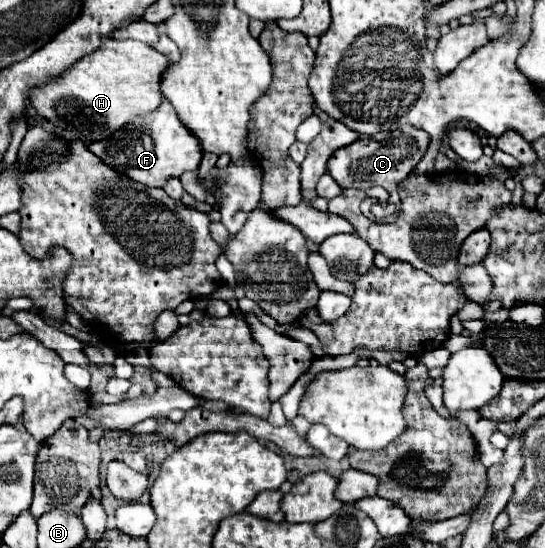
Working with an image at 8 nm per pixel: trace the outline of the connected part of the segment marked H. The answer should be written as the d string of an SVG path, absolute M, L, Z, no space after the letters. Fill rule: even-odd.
M106 36L94 54L78 60L74 68L62 72L54 84L30 90L30 104L46 122L78 134L86 144L110 138L116 130L128 124L138 114L144 116L156 110L162 102L160 78L170 66L166 56L144 42L116 40Z

